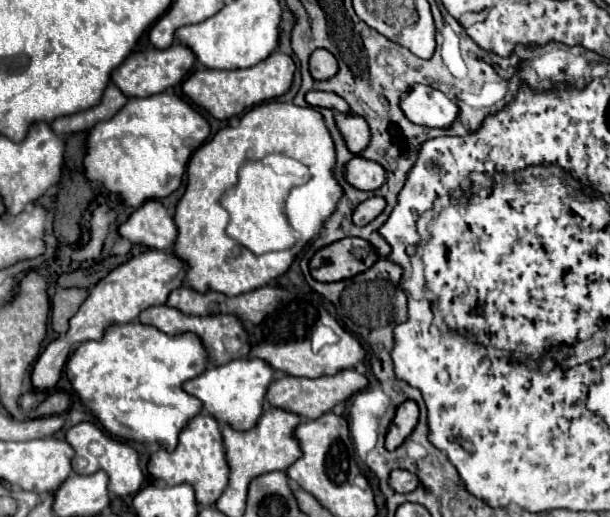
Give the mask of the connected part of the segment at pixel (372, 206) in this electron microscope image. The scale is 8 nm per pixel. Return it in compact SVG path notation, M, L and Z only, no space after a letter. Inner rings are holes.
M371 197L371 199L363 201L363 203L355 209L355 213L353 213L353 223L359 225L359 227L371 223L377 215L381 215L381 211L385 209L385 205L387 205L387 201L385 201L383 197Z

